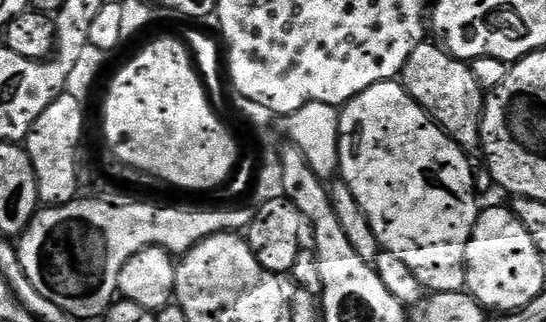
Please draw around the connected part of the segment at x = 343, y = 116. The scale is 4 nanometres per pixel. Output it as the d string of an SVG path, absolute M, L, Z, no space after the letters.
M385 80L376 86L368 86L368 90L364 90L364 94L356 94L356 98L341 105L338 113L338 172L341 180L348 186L348 190L352 190L356 202L360 202L360 210L364 210L368 222L372 222L372 230L376 230L379 245L396 258L400 258L400 262L404 262L404 266L408 266L408 270L412 270L416 274L416 278L420 278L423 289L429 290L431 293L460 292L465 289L466 251L480 211L480 203L478 204L477 200L479 197L476 195L474 187L472 160L463 152L460 145L406 93L398 80Z

